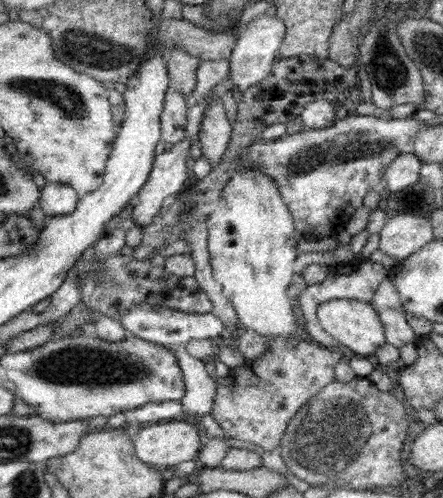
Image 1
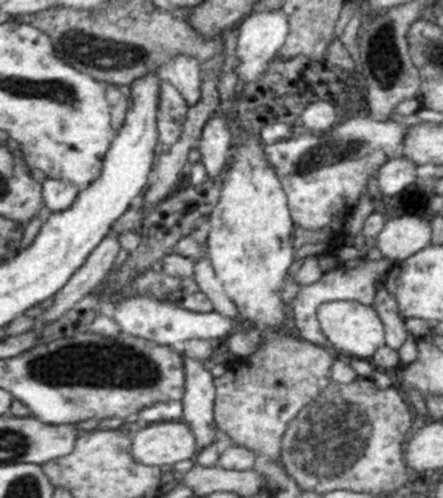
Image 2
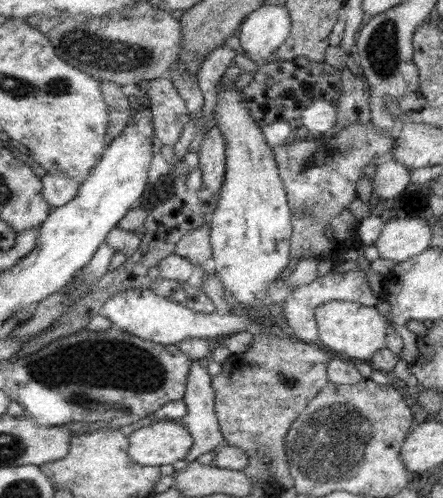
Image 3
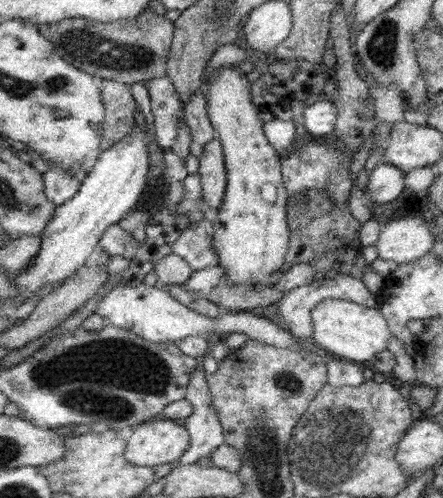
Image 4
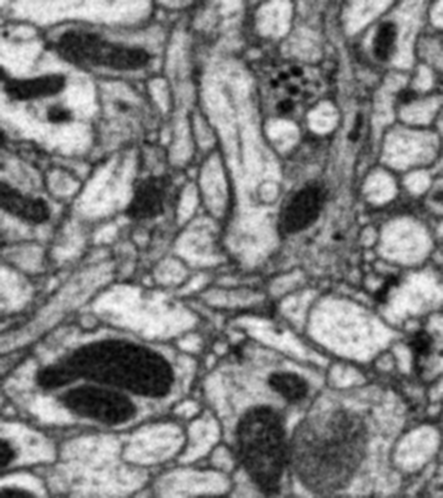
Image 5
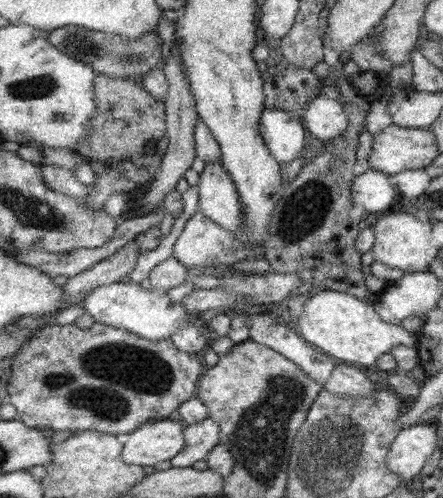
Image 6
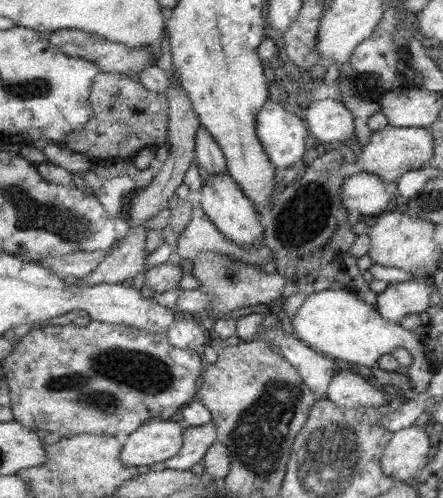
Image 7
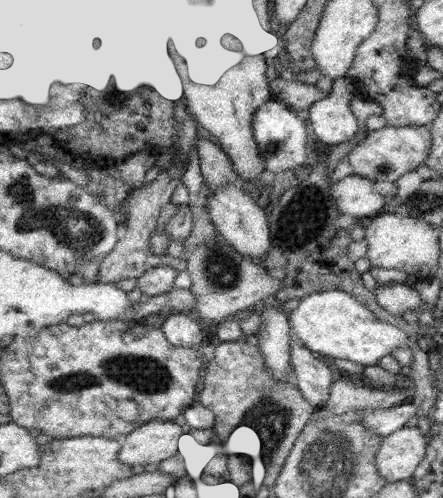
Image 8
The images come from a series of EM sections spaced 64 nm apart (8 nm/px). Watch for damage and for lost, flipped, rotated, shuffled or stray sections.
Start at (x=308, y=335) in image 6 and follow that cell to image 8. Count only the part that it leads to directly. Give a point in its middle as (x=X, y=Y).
(x=332, y=324)

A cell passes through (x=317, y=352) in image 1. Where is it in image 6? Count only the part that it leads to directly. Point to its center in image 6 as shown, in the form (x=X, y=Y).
(x=260, y=399)

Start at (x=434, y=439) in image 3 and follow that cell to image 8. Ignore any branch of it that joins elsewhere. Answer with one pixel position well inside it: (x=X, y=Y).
(x=400, y=455)

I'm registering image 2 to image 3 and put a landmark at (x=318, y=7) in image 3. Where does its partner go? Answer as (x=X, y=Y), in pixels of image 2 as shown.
(x=318, y=7)

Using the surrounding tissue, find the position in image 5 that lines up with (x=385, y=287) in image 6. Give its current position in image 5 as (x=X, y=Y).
(x=385, y=287)

